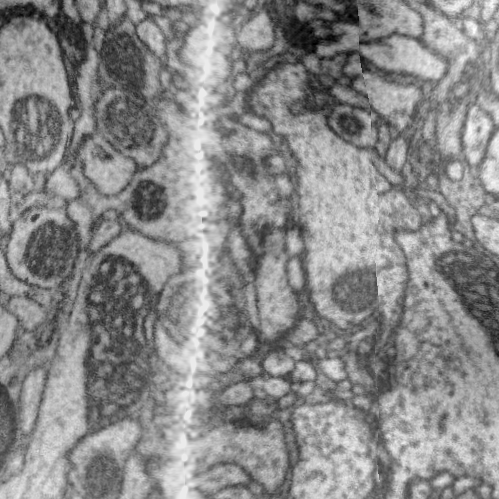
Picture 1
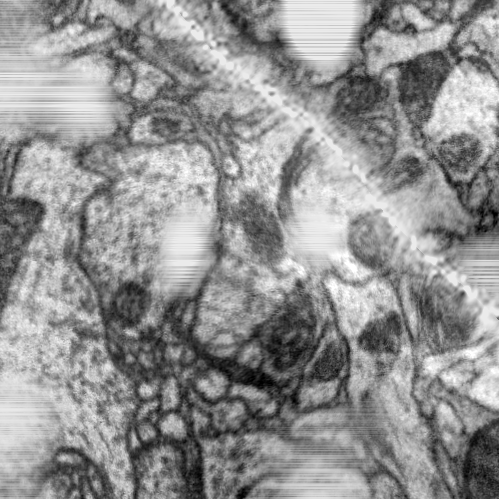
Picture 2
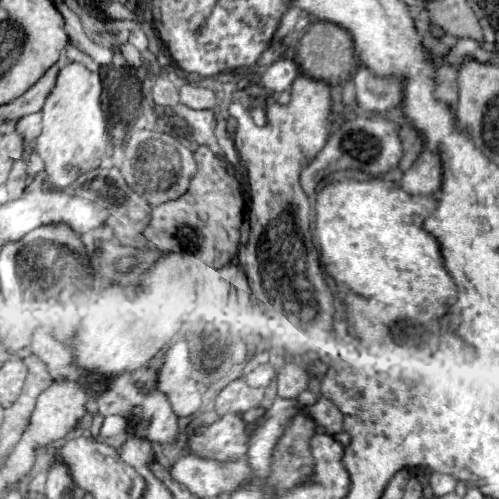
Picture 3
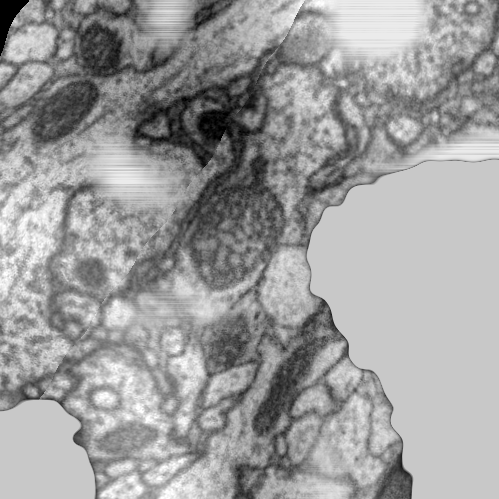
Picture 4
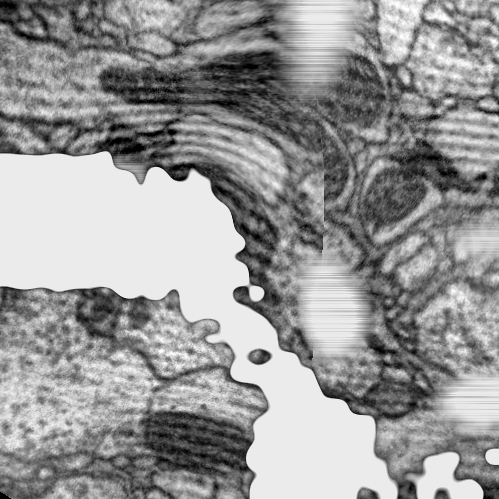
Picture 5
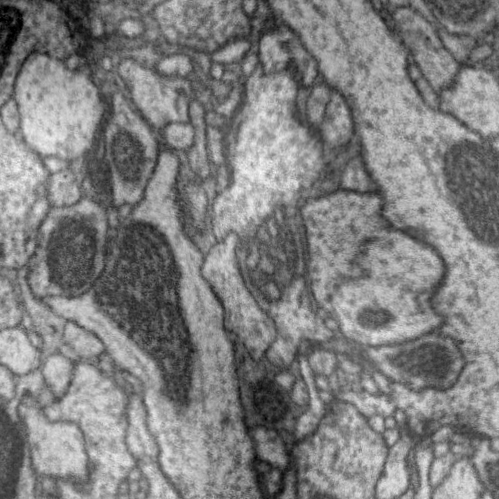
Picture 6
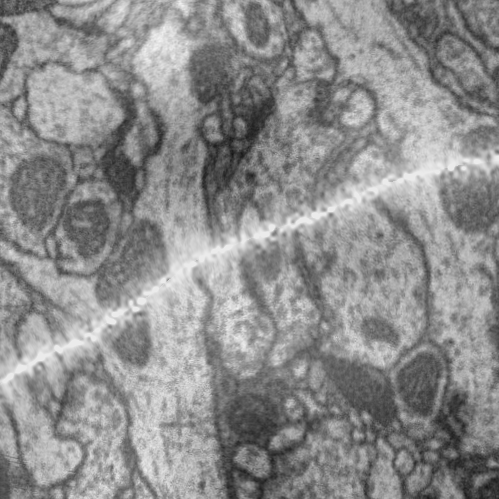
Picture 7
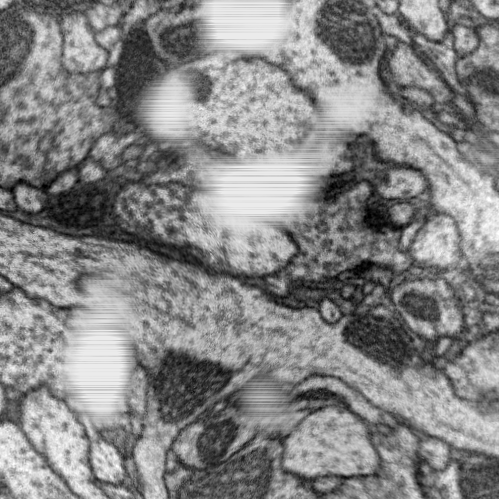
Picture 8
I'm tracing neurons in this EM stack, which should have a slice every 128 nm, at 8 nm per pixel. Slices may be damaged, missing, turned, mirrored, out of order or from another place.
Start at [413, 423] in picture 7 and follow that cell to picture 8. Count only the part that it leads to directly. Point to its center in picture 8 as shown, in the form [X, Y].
[184, 35]

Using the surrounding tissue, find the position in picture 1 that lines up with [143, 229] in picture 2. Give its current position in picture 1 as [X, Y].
[356, 234]

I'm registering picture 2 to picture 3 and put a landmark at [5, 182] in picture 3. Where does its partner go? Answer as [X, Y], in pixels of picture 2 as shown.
[482, 177]

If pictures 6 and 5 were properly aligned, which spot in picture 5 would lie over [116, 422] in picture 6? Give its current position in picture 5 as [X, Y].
[134, 25]

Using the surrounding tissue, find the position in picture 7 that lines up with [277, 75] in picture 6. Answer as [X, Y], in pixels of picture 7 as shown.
[301, 81]

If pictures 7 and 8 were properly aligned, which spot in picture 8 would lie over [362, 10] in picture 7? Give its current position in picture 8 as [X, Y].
[495, 211]

